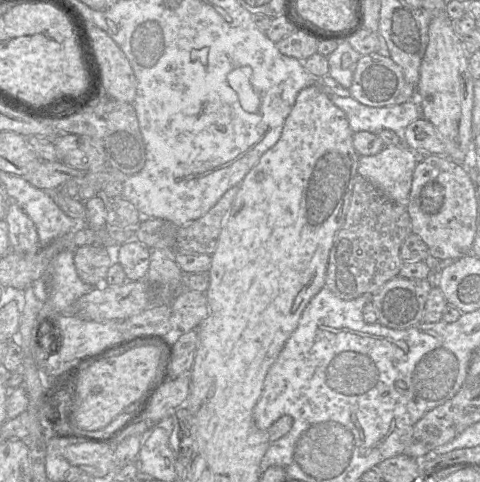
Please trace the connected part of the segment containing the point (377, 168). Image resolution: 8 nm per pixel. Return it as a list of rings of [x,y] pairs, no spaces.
[[[401,143],[386,146],[375,155],[360,156],[358,174],[406,207],[416,164],[412,150]]]

